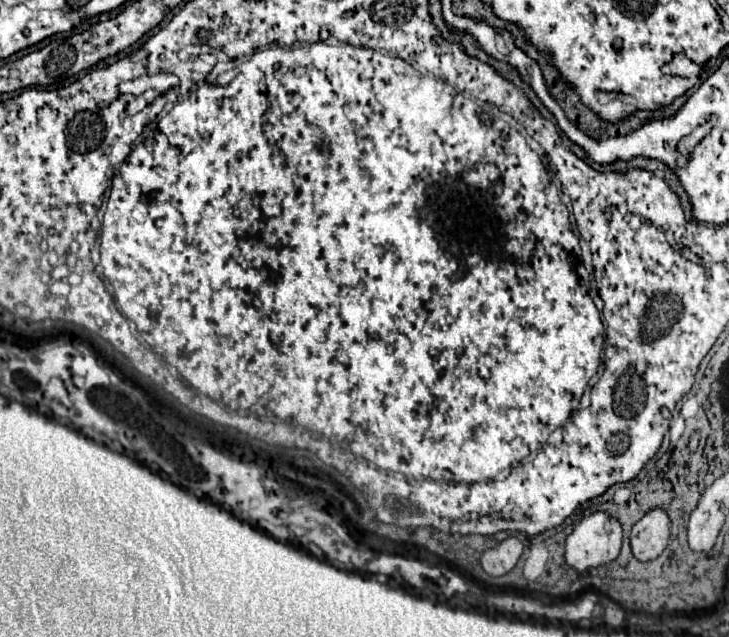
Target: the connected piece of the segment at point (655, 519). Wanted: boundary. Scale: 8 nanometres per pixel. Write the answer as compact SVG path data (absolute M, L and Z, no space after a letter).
M663 508L649 510L631 530L631 548L637 560L657 558L669 540L671 520Z

